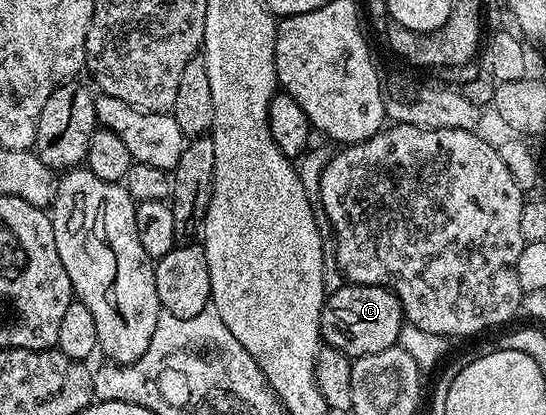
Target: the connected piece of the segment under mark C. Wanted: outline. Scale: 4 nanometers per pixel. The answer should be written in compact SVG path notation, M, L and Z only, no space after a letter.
M343 283L338 291L329 294L320 311L322 340L347 357L376 355L399 344L404 324L402 304L385 285L351 285Z

